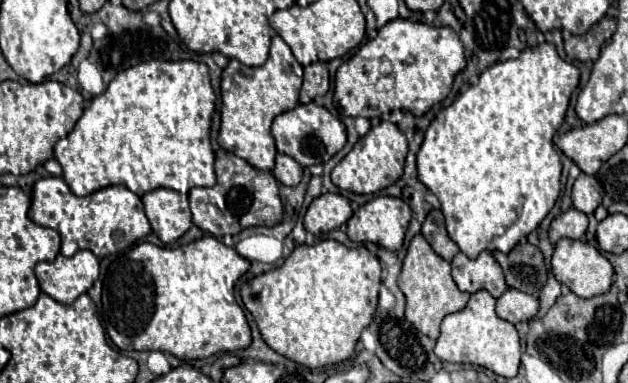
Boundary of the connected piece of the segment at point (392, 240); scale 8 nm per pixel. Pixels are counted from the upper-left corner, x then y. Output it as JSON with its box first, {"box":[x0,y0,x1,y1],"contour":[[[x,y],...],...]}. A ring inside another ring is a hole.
{"box":[346,196,410,250],"contour":[[[376,196],[352,214],[346,234],[352,242],[372,242],[388,250],[398,250],[410,222],[410,206],[402,198]]]}

